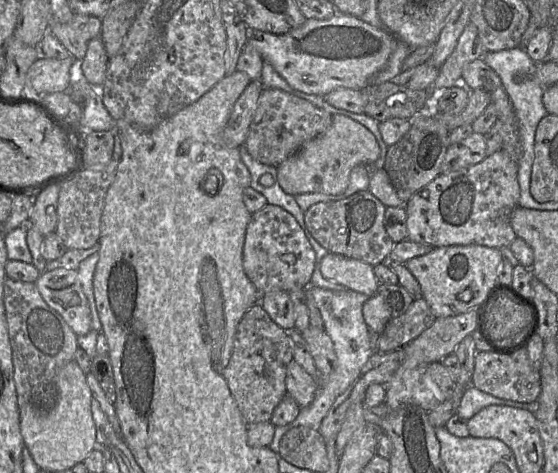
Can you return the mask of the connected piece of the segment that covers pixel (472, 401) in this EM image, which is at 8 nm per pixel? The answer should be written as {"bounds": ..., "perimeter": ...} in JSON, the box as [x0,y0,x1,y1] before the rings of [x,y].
{"bounds":[456,387,538,420],"perimeter":[[[469,387],[463,394],[456,415],[464,420],[469,420],[483,408],[490,405],[505,405],[530,411],[532,414],[538,409],[538,404],[529,404],[502,400],[484,393],[475,387]]]}

